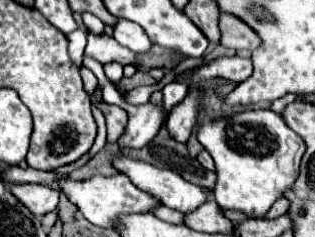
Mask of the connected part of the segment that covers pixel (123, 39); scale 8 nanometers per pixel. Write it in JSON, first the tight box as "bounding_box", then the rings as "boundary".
{"bounding_box":[113,18,151,54],"boundary":[[[117,18],[117,24],[113,26],[113,38],[135,54],[147,52],[151,48],[151,40],[147,38],[147,34],[135,22],[125,18]]]}

